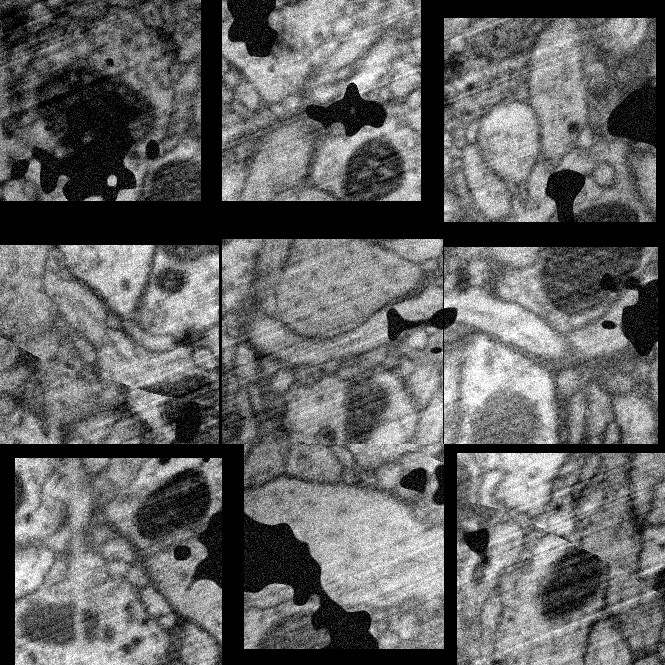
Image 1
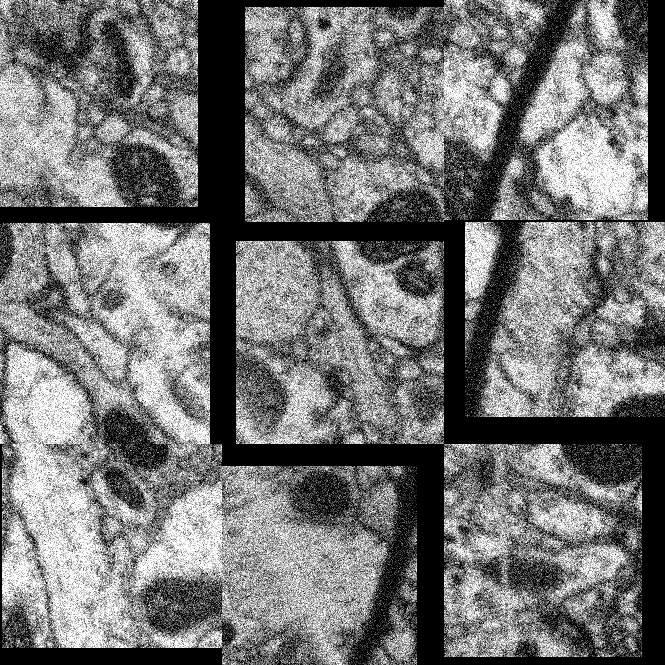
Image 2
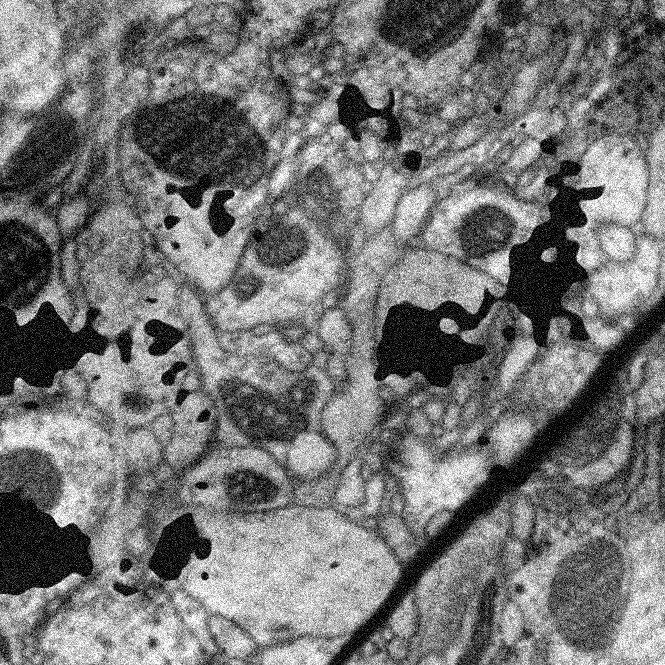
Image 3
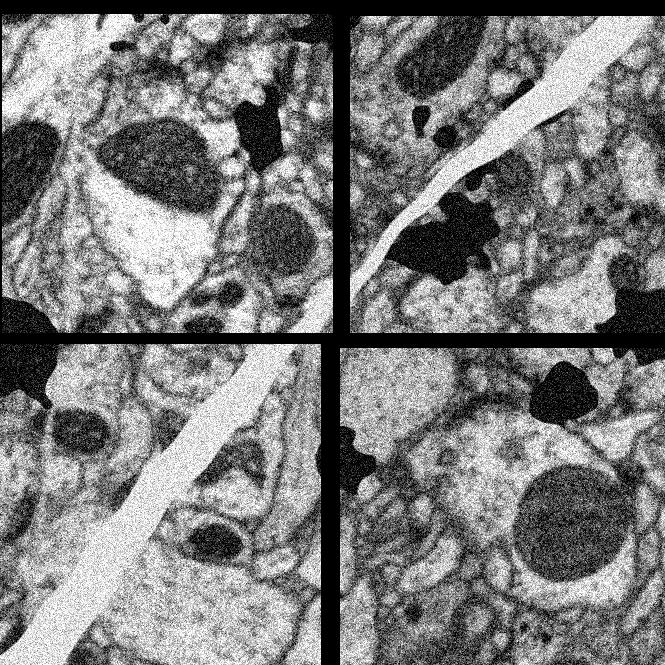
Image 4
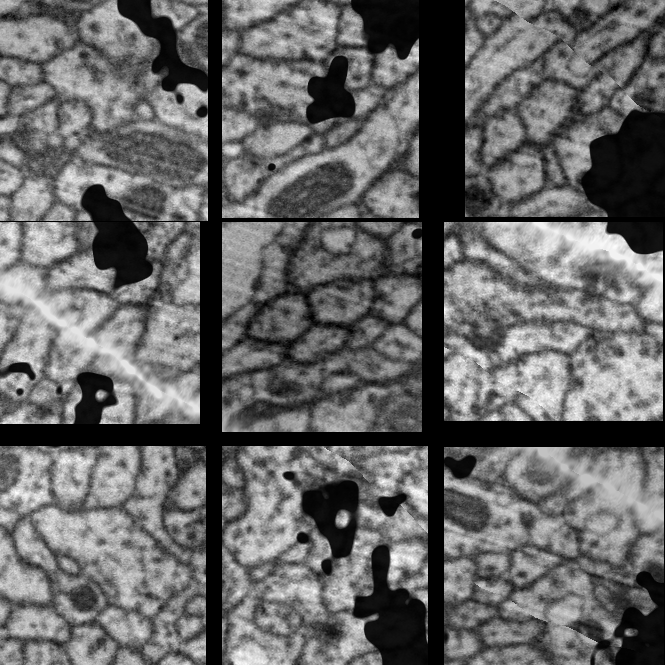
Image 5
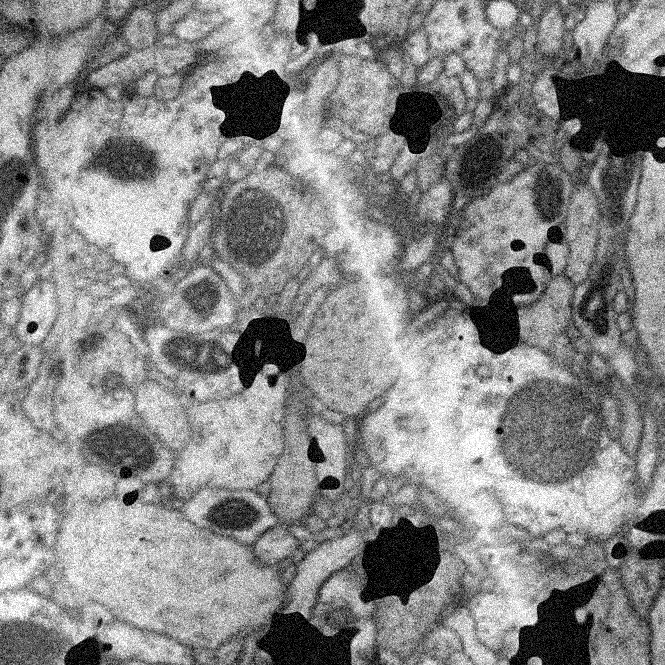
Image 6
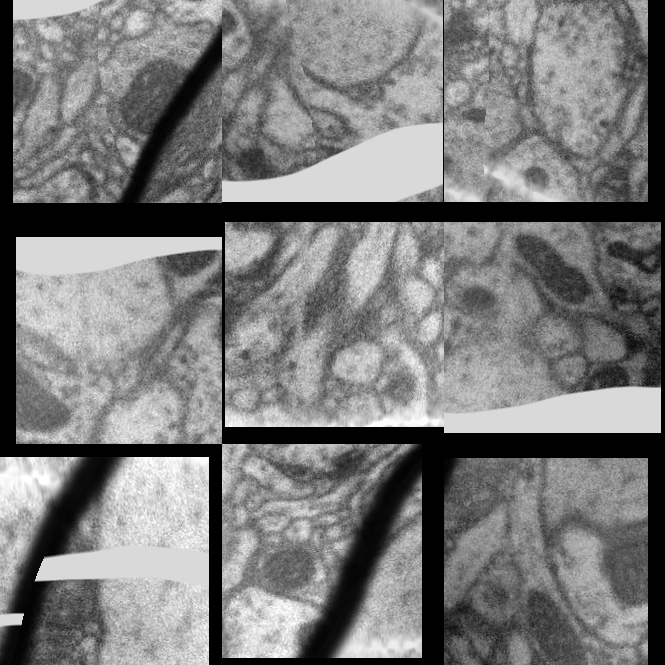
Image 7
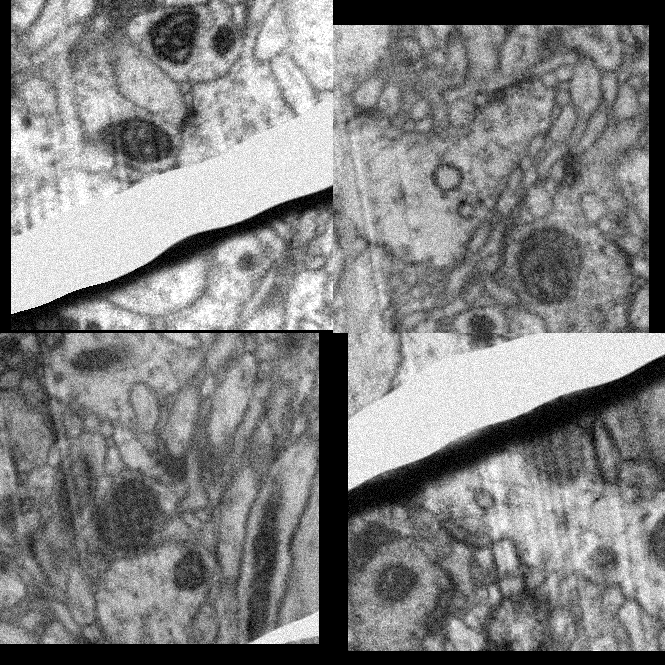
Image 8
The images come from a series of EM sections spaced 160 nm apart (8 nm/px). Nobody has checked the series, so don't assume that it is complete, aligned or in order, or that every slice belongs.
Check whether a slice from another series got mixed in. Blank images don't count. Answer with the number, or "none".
5

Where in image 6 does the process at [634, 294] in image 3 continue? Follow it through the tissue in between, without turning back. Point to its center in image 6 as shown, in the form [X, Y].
[546, 323]

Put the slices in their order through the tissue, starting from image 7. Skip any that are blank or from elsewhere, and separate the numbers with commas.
7, 8, 6, 4, 3, 1, 2

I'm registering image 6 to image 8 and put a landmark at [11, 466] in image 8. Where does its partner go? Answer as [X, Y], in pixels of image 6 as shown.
[368, 125]

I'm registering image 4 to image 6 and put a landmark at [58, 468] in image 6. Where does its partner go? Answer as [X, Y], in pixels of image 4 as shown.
[29, 448]

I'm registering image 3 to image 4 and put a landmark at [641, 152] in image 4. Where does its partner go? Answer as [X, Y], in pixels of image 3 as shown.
[635, 66]

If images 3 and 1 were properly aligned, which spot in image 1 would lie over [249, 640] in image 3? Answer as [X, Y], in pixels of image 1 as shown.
[208, 638]

